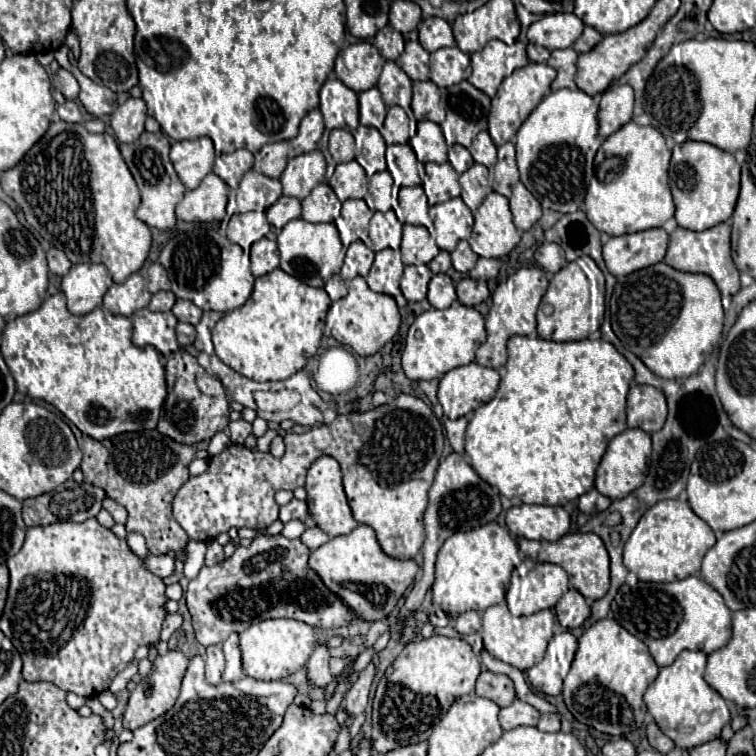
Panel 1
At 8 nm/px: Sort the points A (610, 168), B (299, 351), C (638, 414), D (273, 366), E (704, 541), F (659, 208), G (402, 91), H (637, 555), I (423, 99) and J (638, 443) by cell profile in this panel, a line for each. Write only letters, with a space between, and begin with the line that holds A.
A F
B D
C
E H
G
I
J

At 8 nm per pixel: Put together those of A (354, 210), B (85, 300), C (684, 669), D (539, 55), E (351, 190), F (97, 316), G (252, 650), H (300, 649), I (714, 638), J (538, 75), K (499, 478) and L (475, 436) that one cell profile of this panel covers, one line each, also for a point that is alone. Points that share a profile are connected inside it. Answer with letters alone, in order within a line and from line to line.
A
B
C
D
E
F
G H
I
J
K L

